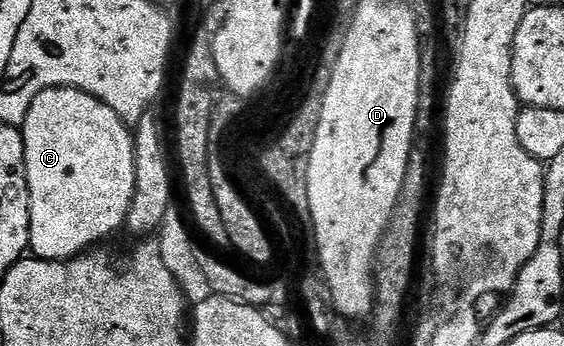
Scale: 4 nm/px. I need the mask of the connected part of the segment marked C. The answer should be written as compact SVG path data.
M51 87L29 105L28 112L22 124L22 134L24 137L24 164L26 165L26 177L28 178L28 192L30 193L30 237L28 246L31 254L38 259L74 259L77 255L82 255L86 251L93 250L103 239L108 239L116 230L123 228L128 222L128 210L134 197L134 181L136 180L136 145L133 132L129 124L123 123L102 101L98 101L90 93L82 93L73 87Z

